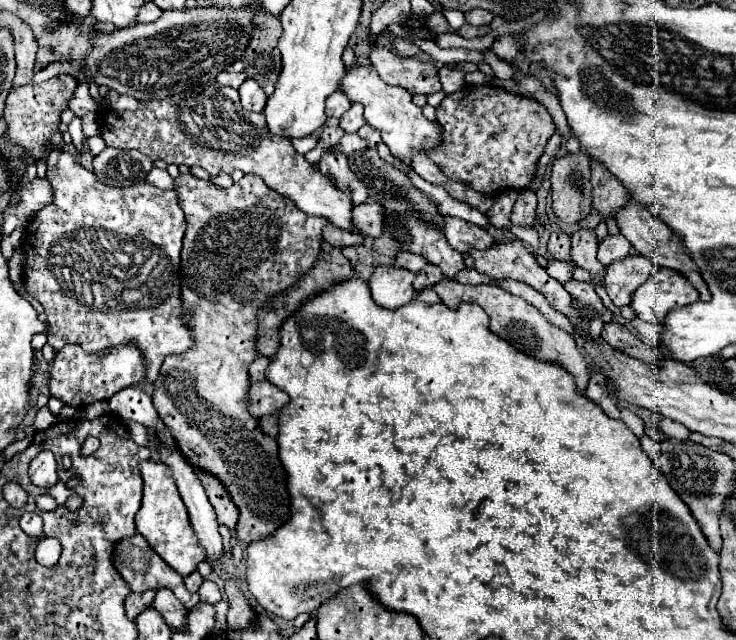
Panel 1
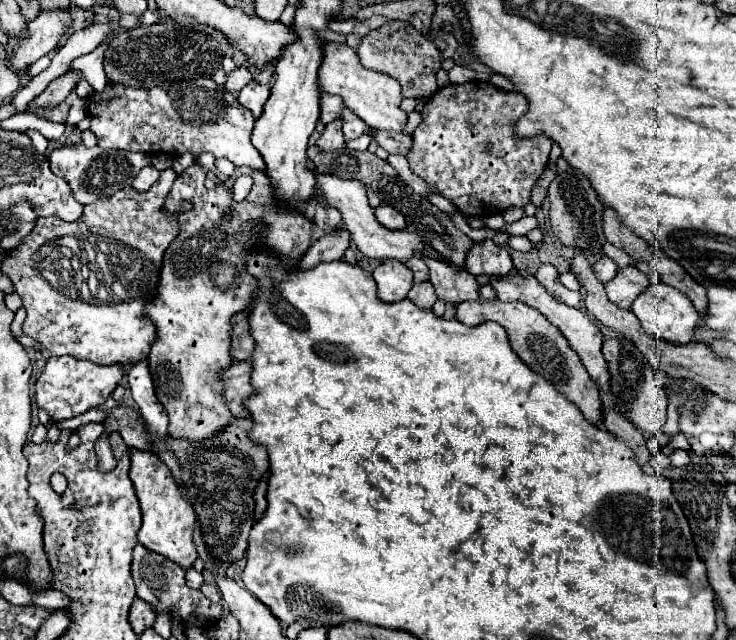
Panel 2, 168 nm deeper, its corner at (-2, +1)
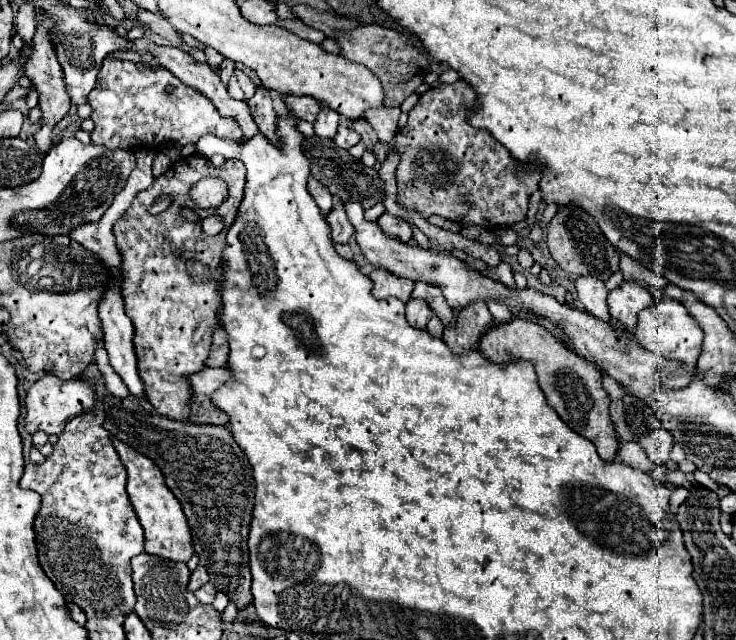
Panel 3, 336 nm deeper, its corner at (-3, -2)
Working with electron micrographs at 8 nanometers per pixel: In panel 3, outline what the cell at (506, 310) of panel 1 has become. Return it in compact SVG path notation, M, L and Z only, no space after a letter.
M513 317L513 321L509 323L489 325L479 339L479 349L495 363L505 363L509 357L531 361L539 379L539 387L545 393L547 403L559 413L559 417L567 425L571 425L573 431L593 441L601 459L613 461L617 457L619 439L615 437L613 421L609 417L609 399L601 387L603 379L595 363L579 357L575 351L569 351L559 339L555 339L555 335L547 333L541 325L519 317Z

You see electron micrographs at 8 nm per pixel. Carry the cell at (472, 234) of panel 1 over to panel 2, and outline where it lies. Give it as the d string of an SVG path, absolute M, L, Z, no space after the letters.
M492 240L474 244L474 248L468 252L468 258L466 258L466 270L472 276L480 276L480 274L504 276L512 268L514 266L508 250L502 246L496 246Z

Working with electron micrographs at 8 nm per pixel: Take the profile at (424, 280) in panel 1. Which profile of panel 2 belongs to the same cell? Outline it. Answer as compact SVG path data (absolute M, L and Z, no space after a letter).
M420 282L420 284L414 284L408 292L408 300L412 300L418 308L422 310L430 310L432 304L436 302L436 296L434 296L434 286L430 282Z

